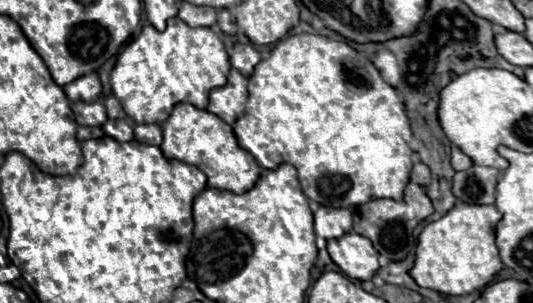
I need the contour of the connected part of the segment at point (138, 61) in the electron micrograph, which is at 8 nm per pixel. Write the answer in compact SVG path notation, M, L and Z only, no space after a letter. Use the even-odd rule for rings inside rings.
M169 20L165 32L157 32L151 24L145 24L141 34L125 44L125 48L117 56L117 64L111 70L111 88L119 98L125 114L133 118L137 124L163 124L173 106L179 102L189 102L201 110L209 104L209 92L227 82L227 74L231 70L229 56L225 52L223 40L211 28L191 28L183 20Z

